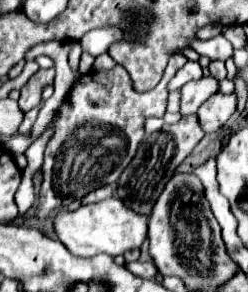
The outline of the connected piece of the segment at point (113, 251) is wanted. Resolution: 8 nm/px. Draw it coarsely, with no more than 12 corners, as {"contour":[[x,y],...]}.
{"contour":[[119,197],[53,221],[75,255],[117,257],[147,239],[149,215]]}

